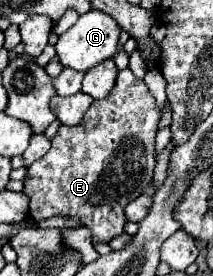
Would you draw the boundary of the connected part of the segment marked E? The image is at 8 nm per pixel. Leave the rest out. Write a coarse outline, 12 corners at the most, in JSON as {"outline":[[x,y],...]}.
{"outline":[[143,79],[109,97],[27,167],[31,219],[123,233],[153,181],[161,111]]}

